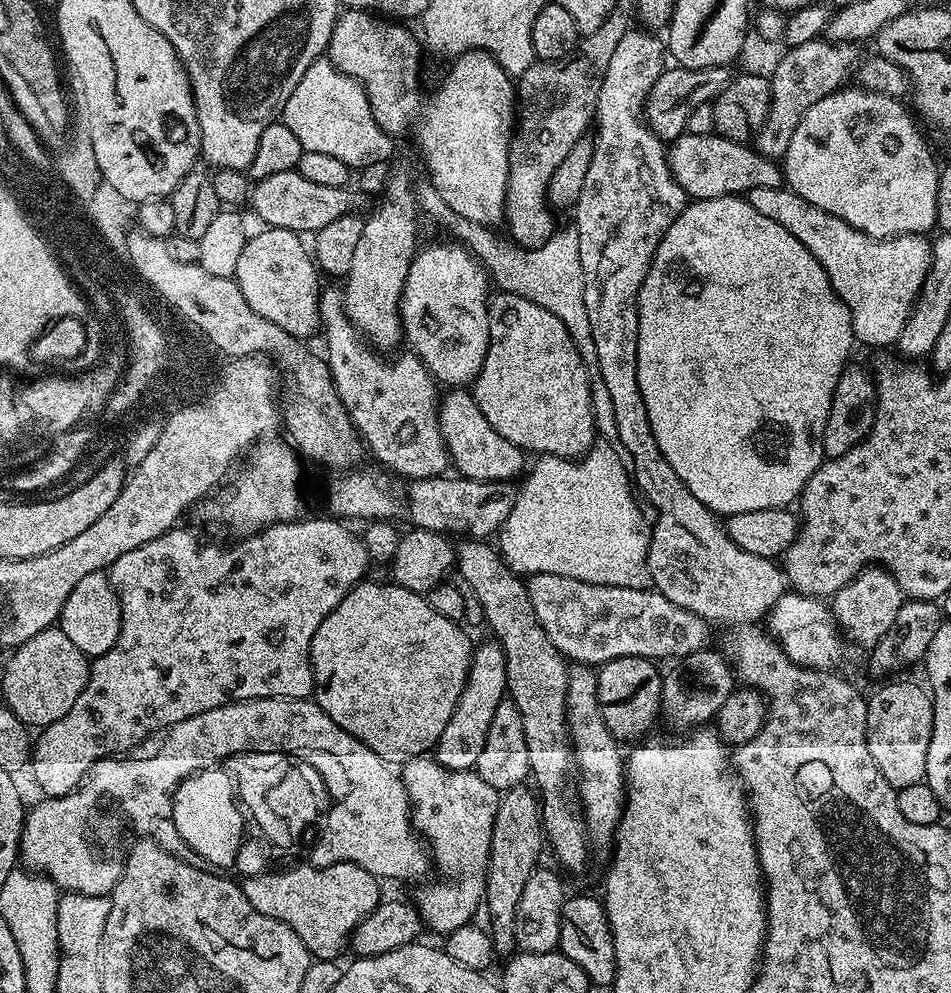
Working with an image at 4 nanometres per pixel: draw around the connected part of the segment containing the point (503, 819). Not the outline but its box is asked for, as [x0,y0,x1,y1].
[483,786,546,958]

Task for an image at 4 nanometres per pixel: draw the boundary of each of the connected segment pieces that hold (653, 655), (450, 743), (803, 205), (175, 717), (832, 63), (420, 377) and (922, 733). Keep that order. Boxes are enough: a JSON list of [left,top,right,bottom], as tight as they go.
[[527,572,709,666],[435,638,507,772],[746,186,932,348],[30,518,370,797],[754,38,857,161],[320,287,450,480],[866,680,934,789]]

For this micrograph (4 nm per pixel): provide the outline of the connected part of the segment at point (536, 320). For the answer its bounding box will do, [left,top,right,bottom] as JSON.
[470,291,598,458]

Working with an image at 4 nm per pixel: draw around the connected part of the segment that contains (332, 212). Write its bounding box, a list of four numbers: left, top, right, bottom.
[250,170,364,234]

